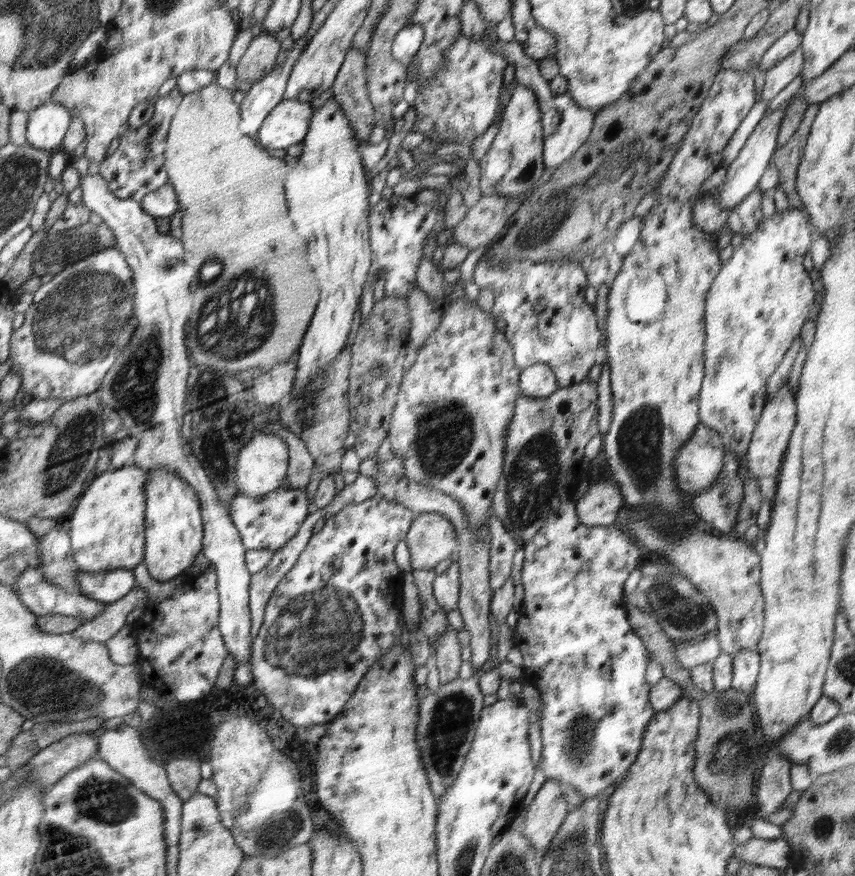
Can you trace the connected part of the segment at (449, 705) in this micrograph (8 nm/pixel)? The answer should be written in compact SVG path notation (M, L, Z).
M472 675L466 679L458 677L420 699L416 744L430 782L430 790L436 800L439 800L444 791L456 782L456 777L462 769L484 706L483 695L479 689L478 676Z

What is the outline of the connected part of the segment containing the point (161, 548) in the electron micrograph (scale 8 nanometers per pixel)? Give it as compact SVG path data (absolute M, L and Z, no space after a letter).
M152 467L146 470L148 476L147 486L147 557L144 563L153 580L166 582L176 575L185 574L186 569L192 565L196 556L202 551L203 523L201 518L201 506L196 491L188 482L180 479L176 471L164 469L164 467Z

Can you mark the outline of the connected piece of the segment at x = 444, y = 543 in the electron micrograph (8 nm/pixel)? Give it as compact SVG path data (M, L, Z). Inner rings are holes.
M424 512L414 518L404 541L410 550L410 567L434 569L456 551L457 533L448 518L437 512Z

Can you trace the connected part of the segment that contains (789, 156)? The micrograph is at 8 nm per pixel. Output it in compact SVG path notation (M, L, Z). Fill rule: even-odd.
M810 104L806 110L804 119L796 132L792 134L790 140L784 143L782 148L777 148L772 154L772 164L780 171L780 184L784 188L784 192L792 204L796 197L795 181L797 178L797 168L804 156L804 148L806 146L806 140L808 140L808 134L810 134L810 128L816 119L819 112L819 104Z

